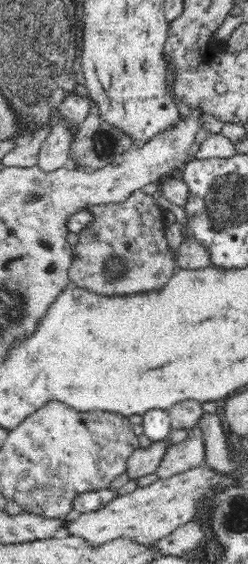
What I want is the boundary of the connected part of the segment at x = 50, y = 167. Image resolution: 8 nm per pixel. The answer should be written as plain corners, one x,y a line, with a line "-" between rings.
60,119
57,125
53,125
49,134
42,142
37,166
48,173
71,165
72,132
68,124

